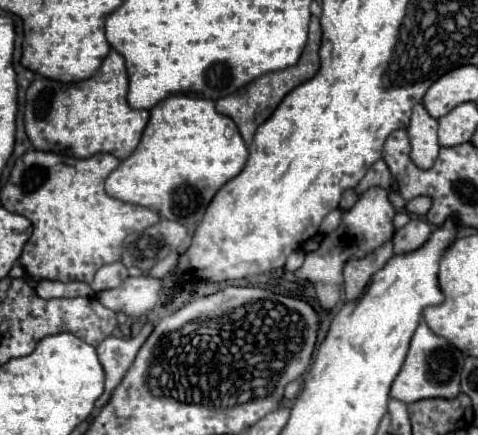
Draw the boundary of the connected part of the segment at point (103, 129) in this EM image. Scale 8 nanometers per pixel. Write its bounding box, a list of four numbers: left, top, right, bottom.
[24,50,148,160]

